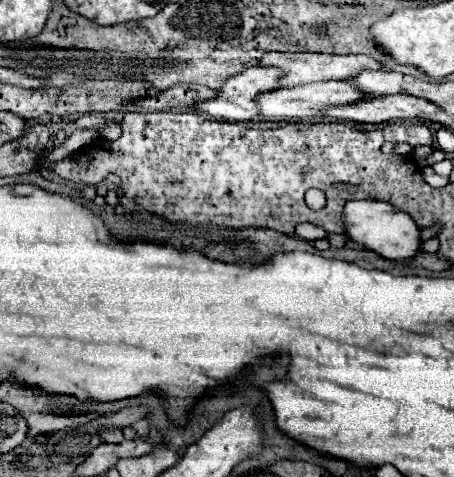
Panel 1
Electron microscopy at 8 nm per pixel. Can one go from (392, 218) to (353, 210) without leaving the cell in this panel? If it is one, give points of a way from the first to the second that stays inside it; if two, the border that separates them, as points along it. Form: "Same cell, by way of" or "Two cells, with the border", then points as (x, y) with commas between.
Same cell, by way of (373, 212)

